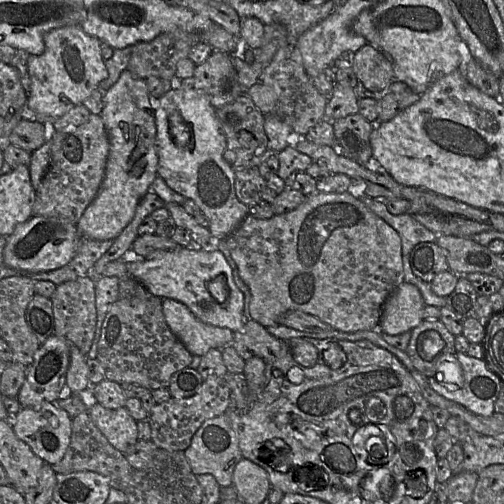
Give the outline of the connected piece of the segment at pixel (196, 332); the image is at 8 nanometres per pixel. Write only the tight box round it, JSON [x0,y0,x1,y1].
[162,299,233,356]

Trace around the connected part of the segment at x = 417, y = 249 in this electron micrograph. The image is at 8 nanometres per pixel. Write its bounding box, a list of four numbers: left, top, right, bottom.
[409,242,449,283]

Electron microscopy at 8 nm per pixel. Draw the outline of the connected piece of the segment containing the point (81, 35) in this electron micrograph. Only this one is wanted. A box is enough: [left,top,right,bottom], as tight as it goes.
[27,25,108,123]

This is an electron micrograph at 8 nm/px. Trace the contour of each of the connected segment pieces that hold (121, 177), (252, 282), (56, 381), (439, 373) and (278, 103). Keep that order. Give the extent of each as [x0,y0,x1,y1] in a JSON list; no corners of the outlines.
[[77,69,158,241],[222,191,404,331],[17,335,71,408],[428,352,502,417],[246,43,328,135]]

